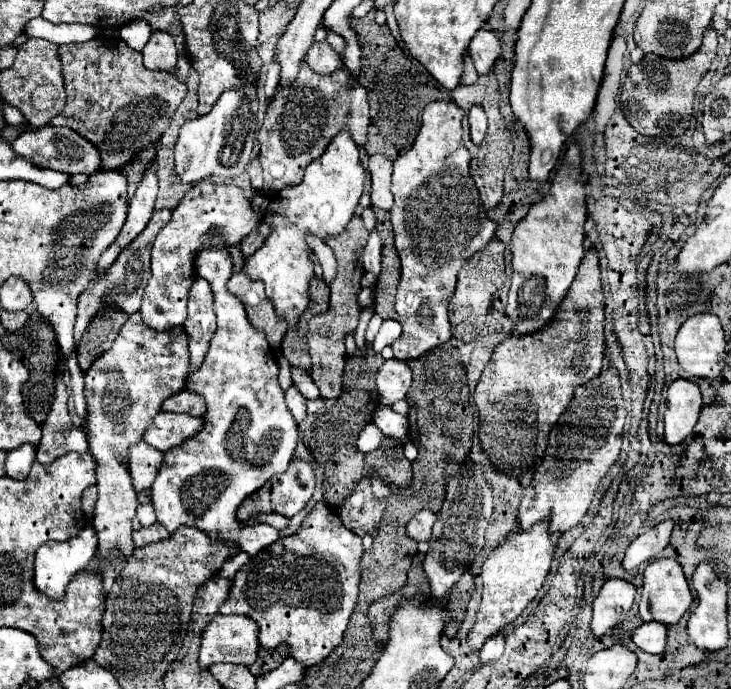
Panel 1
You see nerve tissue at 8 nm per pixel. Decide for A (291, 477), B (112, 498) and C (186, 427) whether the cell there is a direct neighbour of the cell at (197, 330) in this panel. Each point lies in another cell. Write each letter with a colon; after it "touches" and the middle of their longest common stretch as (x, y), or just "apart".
A: apart
B: touches (188, 353)
C: apart

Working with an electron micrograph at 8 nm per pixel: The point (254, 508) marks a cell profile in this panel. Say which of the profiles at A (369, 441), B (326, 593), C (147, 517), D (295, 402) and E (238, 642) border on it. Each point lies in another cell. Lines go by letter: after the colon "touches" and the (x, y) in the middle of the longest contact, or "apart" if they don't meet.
A: apart
B: apart
C: apart
D: apart
E: apart

